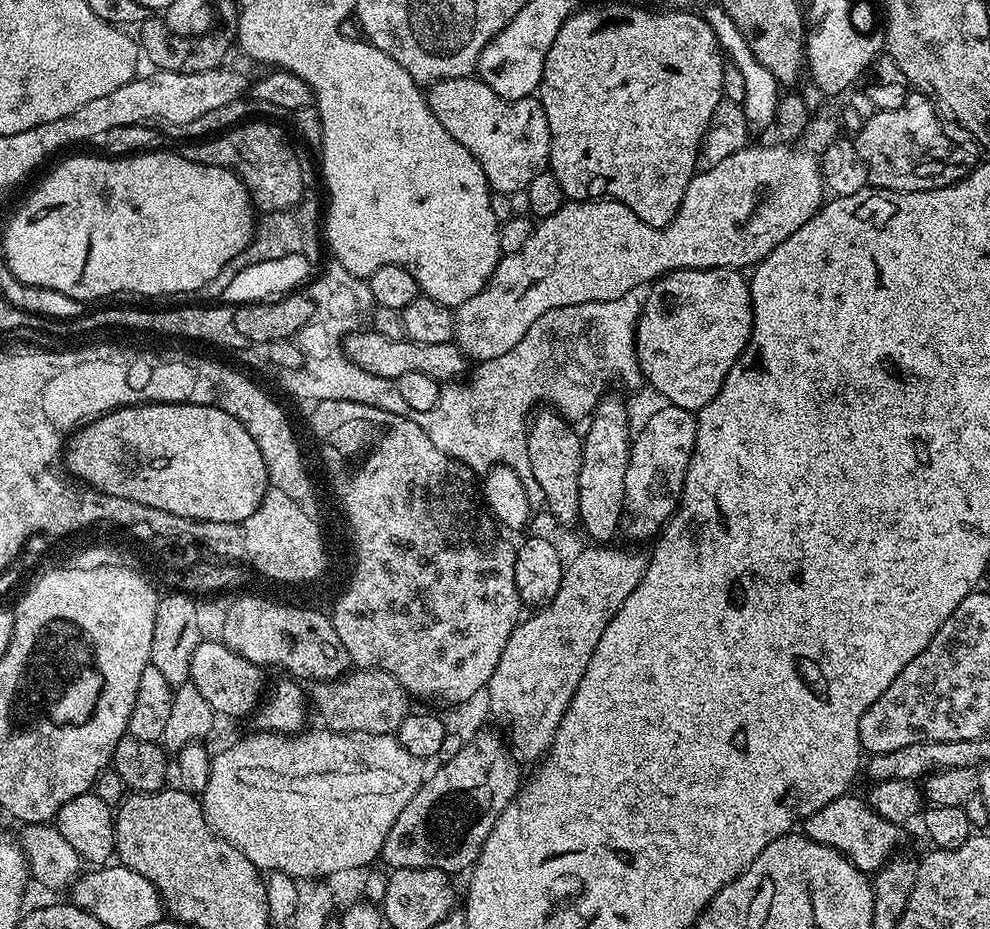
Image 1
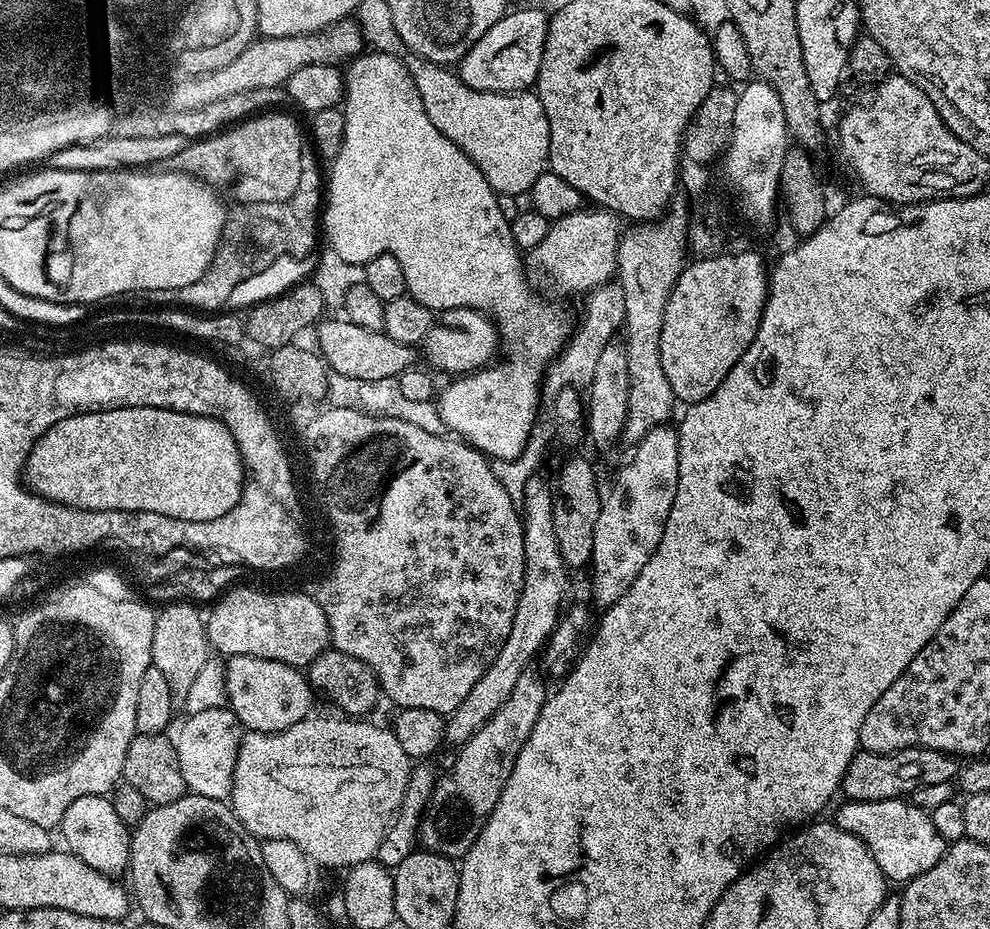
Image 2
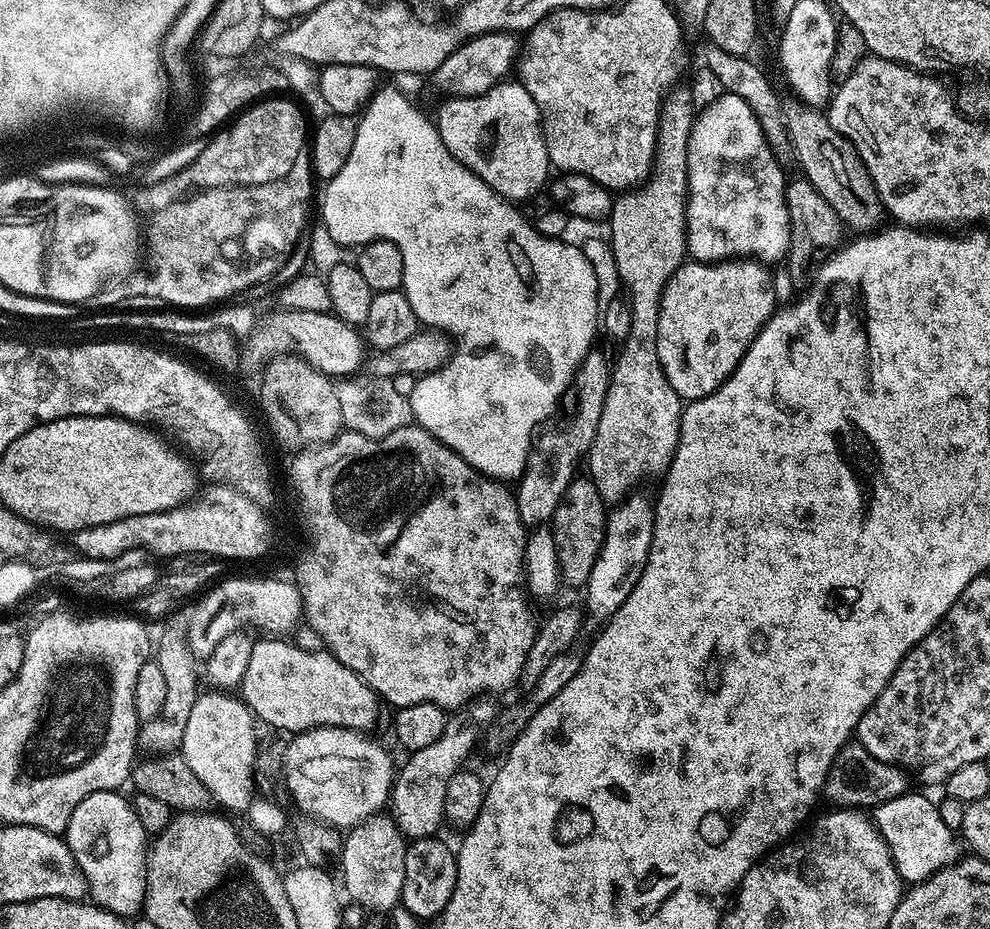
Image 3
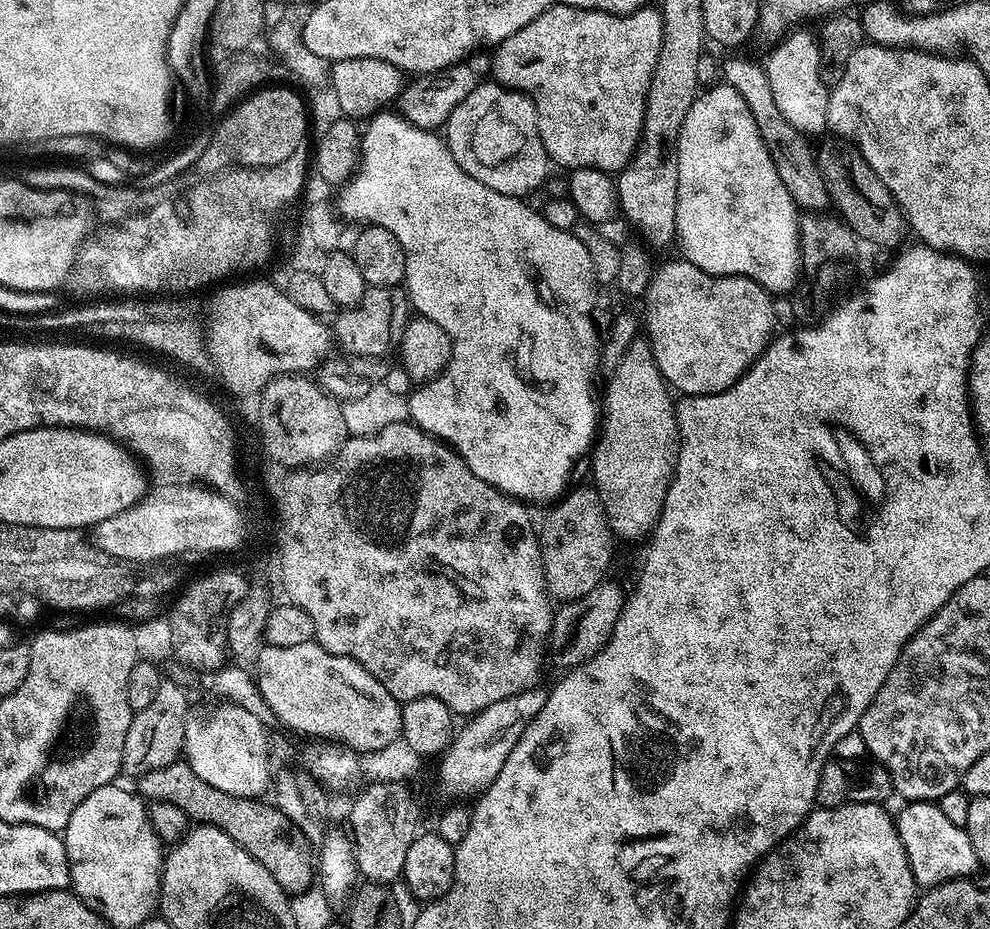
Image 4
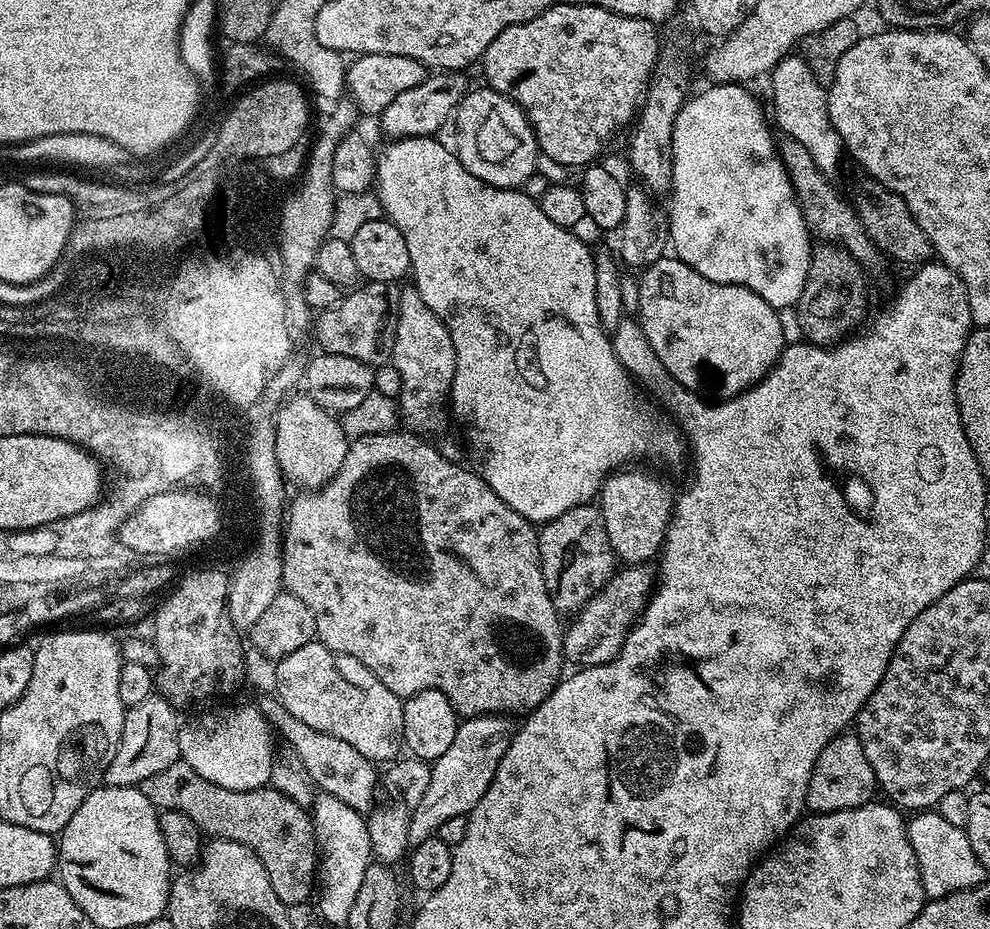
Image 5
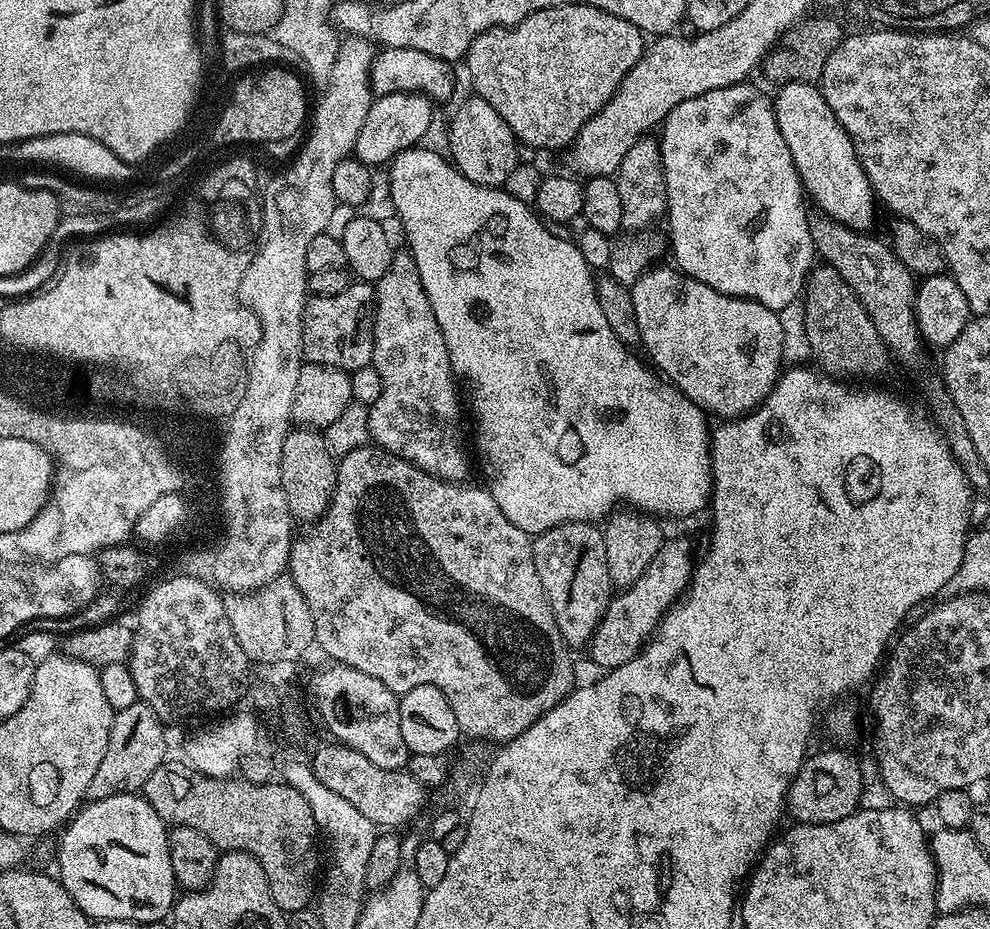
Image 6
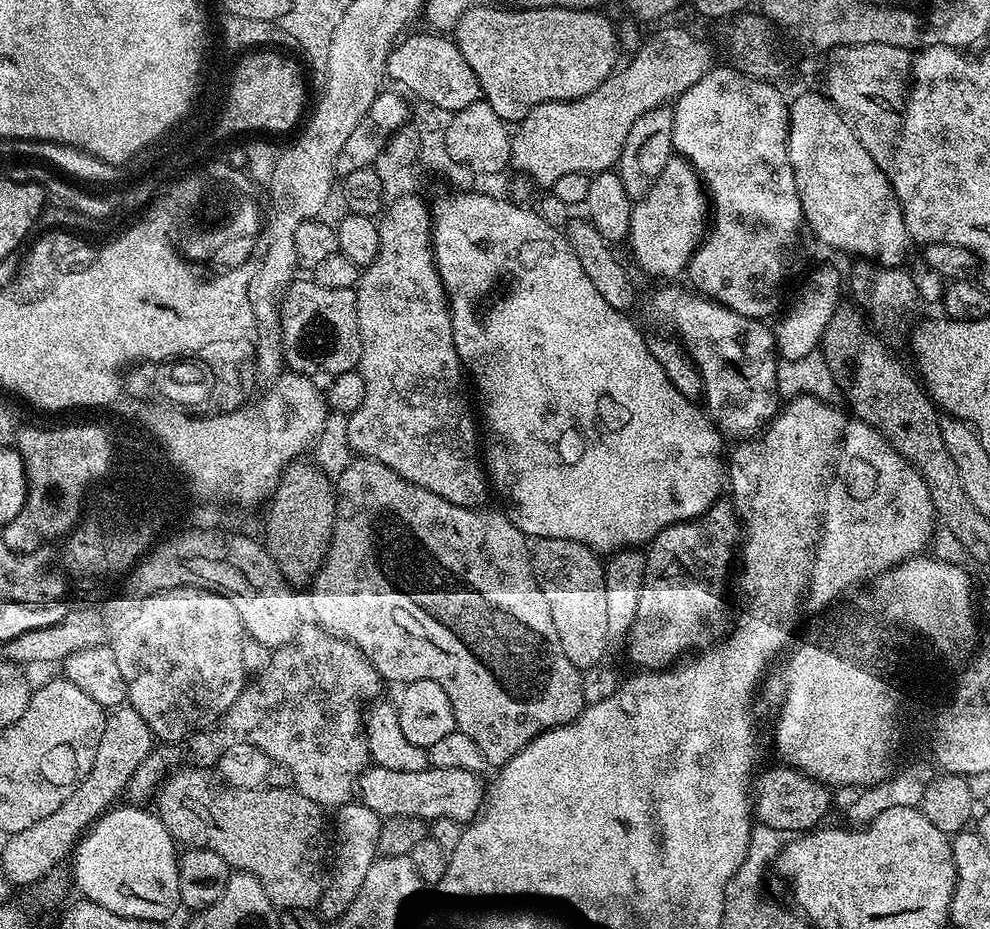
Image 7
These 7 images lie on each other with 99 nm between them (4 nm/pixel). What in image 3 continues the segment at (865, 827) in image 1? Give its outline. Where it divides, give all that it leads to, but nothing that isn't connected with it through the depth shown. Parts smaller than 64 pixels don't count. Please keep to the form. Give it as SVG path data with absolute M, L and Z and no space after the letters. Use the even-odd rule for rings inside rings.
M909 790L898 798L890 798L890 802L885 804L879 804L874 809L874 823L886 842L901 881L909 885L921 884L946 865L955 864L961 855L957 833L952 832L946 822L942 822L937 801L927 800L915 790Z

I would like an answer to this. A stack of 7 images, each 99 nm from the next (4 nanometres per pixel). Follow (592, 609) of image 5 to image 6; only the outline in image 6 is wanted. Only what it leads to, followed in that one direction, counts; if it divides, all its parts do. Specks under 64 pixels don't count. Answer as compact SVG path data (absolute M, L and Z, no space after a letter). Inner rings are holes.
M669 539L654 554L654 562L646 566L642 578L634 582L631 588L620 590L613 595L608 603L608 608L604 611L604 617L600 619L600 625L597 626L595 634L586 645L586 653L594 663L600 667L600 670L611 670L630 662L638 653L644 651L645 644L652 639L653 632L660 626L660 619L664 617L665 612L679 601L680 597L688 591L692 583L692 573L694 571L694 556L692 560L692 544L688 540Z

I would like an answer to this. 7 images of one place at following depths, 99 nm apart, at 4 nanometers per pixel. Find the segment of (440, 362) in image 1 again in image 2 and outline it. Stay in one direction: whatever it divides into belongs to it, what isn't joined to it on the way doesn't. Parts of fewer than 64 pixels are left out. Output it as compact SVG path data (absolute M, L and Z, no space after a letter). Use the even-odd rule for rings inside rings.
M346 318L339 319L325 319L319 325L320 333L316 336L317 342L320 343L319 355L335 375L363 380L399 378L407 368L417 363L418 352L413 345L394 342L394 338L390 338L384 331L365 330L363 326L354 326L354 322Z

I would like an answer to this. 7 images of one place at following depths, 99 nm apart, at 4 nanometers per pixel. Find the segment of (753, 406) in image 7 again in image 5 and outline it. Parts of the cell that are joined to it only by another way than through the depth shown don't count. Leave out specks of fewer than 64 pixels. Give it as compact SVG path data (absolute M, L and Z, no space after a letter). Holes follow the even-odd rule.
M665 254L658 262L643 269L638 276L640 282L640 311L638 319L646 334L648 344L658 354L658 362L683 388L703 393L704 387L717 392L720 400L728 400L752 387L775 368L780 353L786 343L783 340L781 323L777 309L769 306L754 290L737 284L710 282L702 278L698 270L686 266L686 262L676 259L675 255Z

